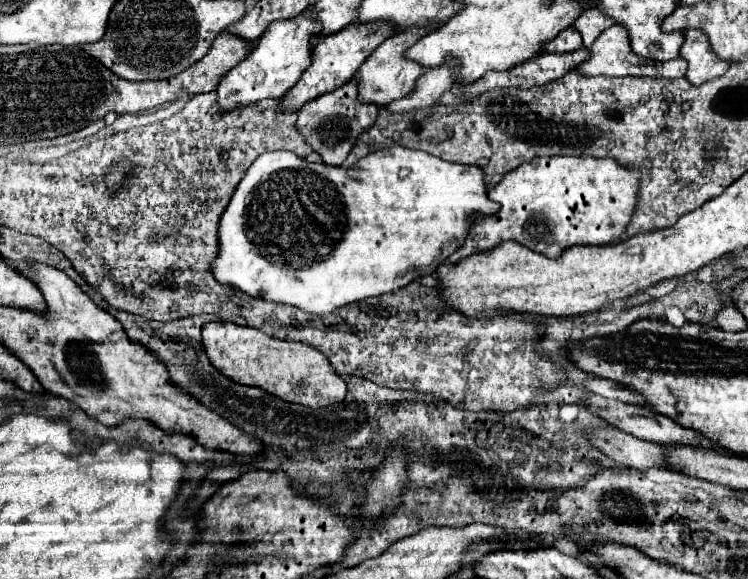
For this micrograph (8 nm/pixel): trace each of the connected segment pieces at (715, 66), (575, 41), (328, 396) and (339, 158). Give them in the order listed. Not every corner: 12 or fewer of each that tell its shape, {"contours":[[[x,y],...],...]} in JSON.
{"contours":[[[686,32],[680,56],[696,86],[722,76],[728,60],[714,54],[708,36]],[[566,28],[544,46],[544,52],[582,48],[580,32]],[[232,322],[204,326],[210,364],[286,402],[342,402],[316,348]],[[348,80],[304,104],[296,126],[340,166],[378,116]]]}

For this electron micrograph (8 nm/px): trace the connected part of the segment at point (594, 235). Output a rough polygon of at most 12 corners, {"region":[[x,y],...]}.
{"region":[[532,158],[446,260],[506,240],[550,258],[618,242],[638,168]]}

